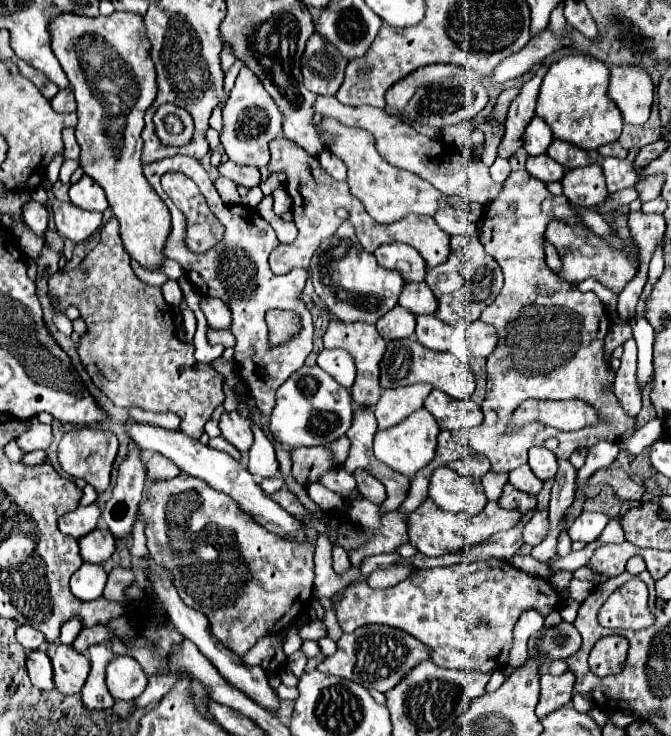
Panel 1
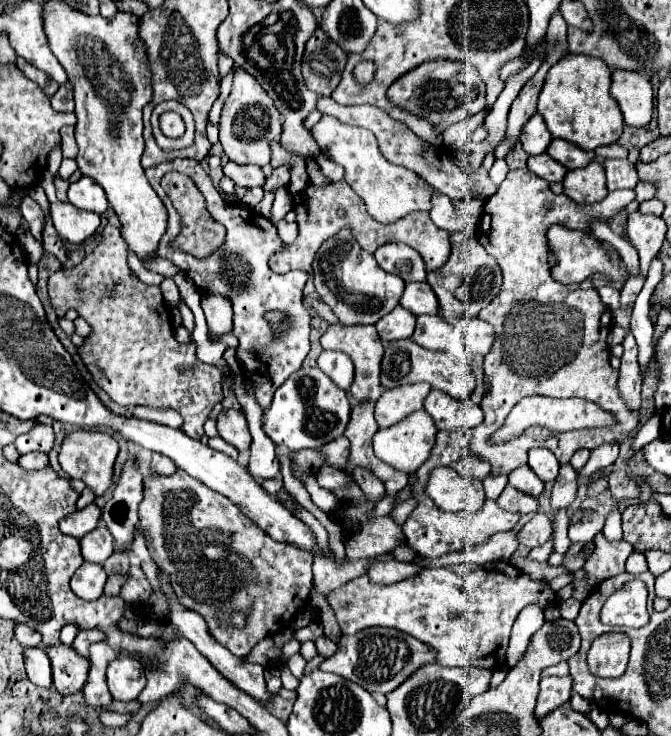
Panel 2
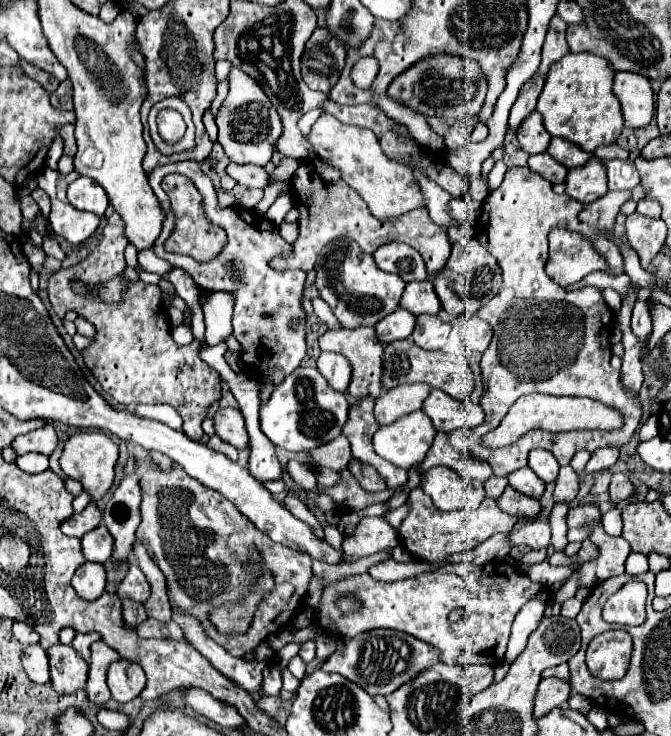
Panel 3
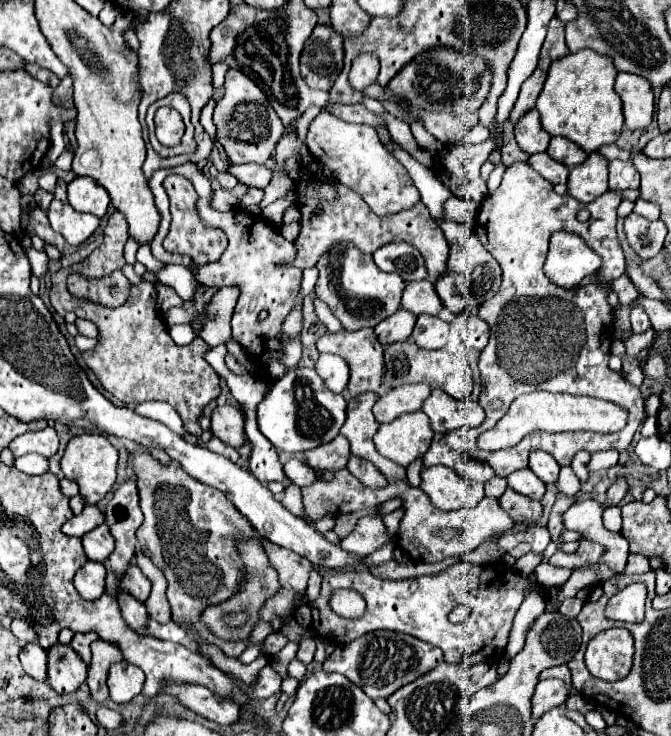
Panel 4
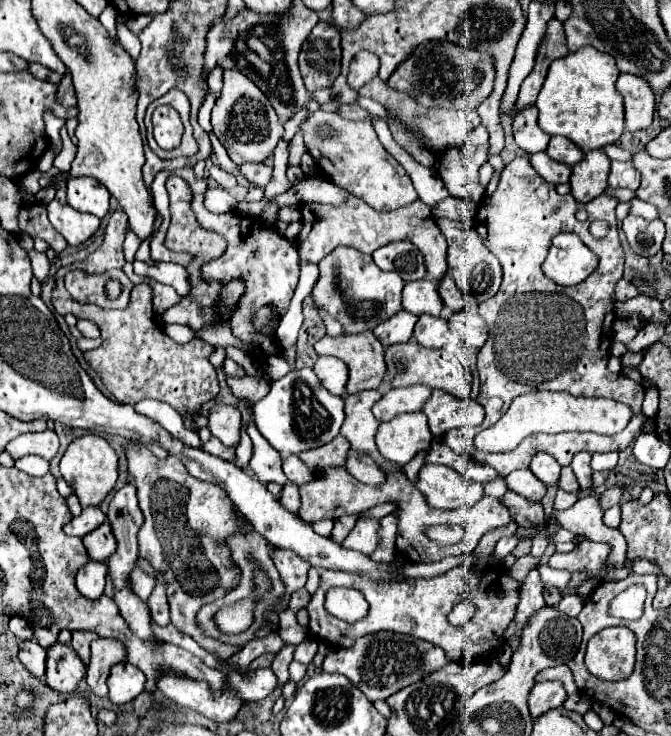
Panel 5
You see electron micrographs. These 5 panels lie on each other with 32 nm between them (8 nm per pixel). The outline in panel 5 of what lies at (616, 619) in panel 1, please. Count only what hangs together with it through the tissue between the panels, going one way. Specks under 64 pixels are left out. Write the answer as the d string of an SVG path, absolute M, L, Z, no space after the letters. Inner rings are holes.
M630 586L610 602L608 614L622 620L638 620L644 614L644 600L646 600L646 588Z

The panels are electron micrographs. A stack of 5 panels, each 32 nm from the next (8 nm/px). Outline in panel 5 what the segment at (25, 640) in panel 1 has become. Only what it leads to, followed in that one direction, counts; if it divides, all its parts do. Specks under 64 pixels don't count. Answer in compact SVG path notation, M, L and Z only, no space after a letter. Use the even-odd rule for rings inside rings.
M12 616L12 618L10 618L10 630L12 630L12 634L14 634L20 642L32 640L32 636L34 636L30 624L28 624L24 618L20 618L20 616Z

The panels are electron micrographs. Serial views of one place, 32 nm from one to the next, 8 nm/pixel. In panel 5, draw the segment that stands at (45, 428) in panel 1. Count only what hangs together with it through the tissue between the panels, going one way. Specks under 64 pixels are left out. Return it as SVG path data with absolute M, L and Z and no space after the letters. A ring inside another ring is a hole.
M44 430L44 432L30 432L14 438L6 450L12 454L14 460L26 456L26 454L38 454L46 460L52 460L58 452L58 436L54 430Z

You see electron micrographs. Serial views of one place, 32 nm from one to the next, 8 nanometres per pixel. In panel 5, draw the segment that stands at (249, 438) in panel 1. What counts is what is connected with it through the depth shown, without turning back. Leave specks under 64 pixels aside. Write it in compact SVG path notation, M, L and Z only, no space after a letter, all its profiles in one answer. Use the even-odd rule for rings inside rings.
M216 404L210 410L208 416L208 428L212 436L216 436L226 446L238 446L240 444L240 428L242 428L242 416L240 410L226 404Z

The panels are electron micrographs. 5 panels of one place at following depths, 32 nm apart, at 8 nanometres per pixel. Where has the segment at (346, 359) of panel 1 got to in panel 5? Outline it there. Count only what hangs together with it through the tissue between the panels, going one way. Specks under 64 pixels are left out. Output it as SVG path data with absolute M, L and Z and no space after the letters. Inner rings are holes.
M320 356L318 362L314 364L316 376L320 376L324 388L328 392L342 396L346 392L346 382L348 382L348 368L342 360L336 356Z

